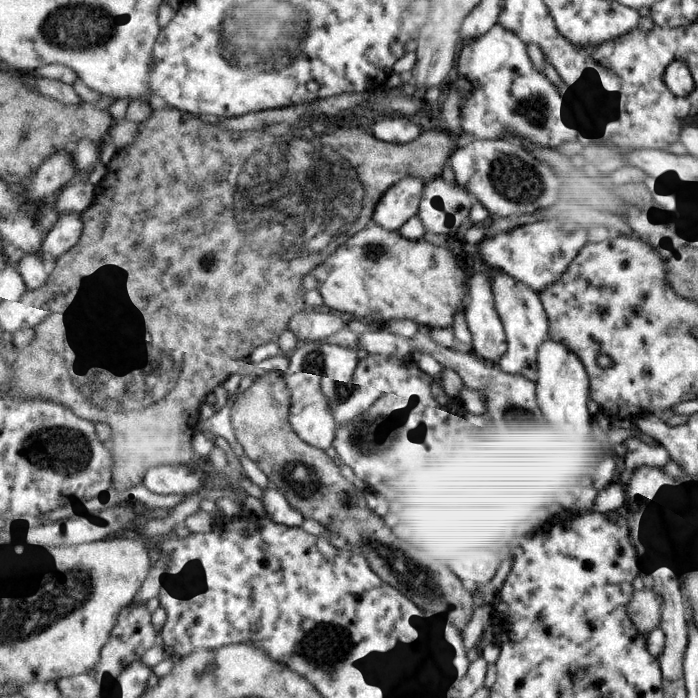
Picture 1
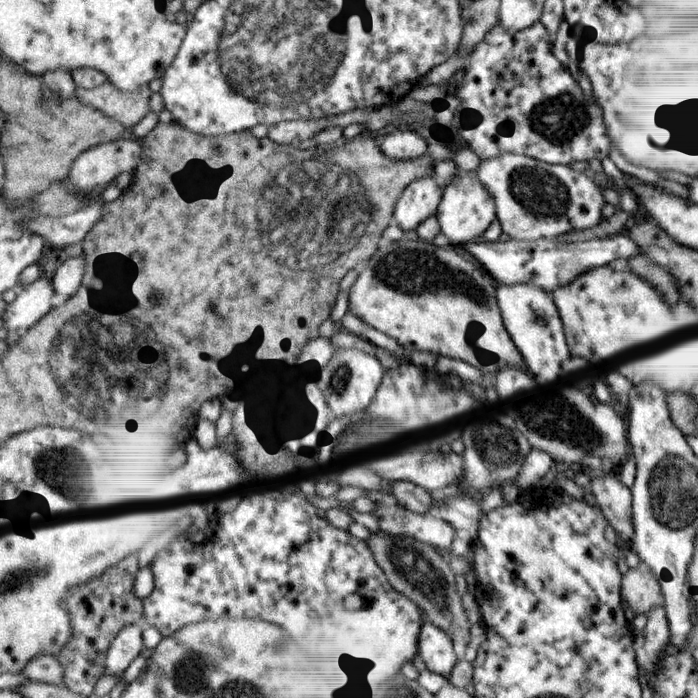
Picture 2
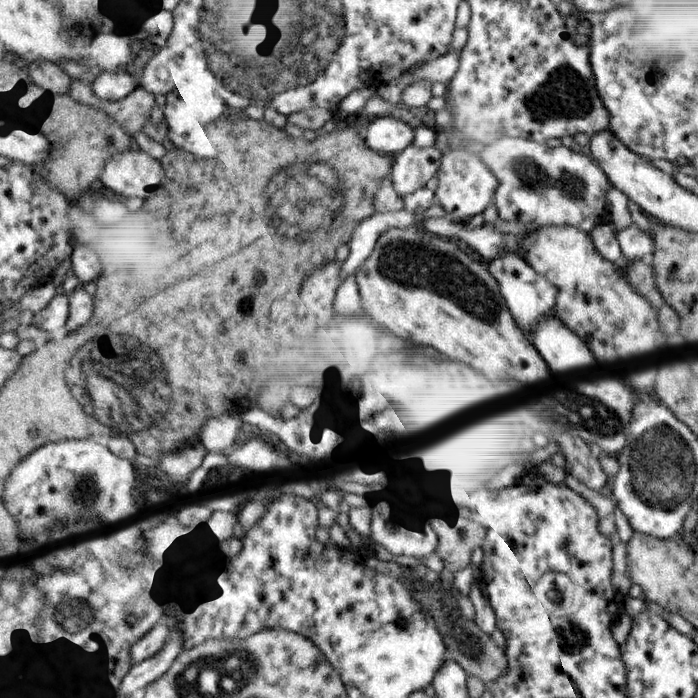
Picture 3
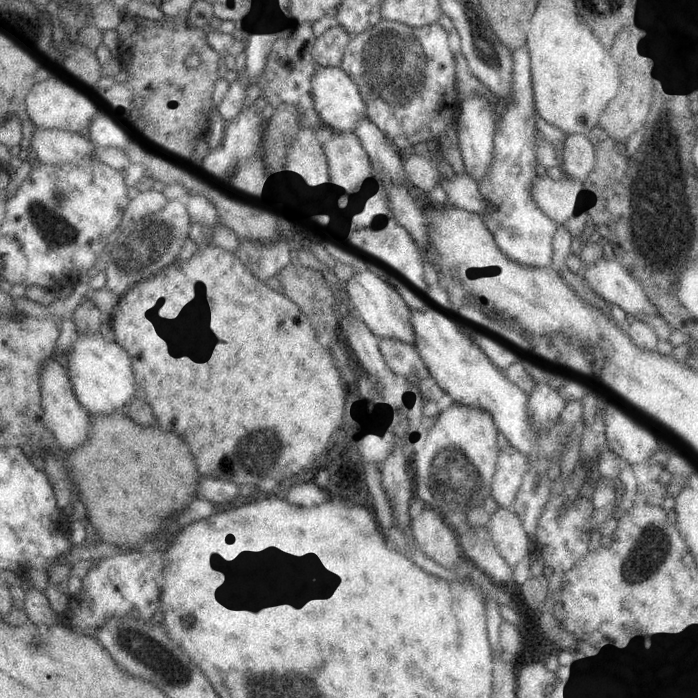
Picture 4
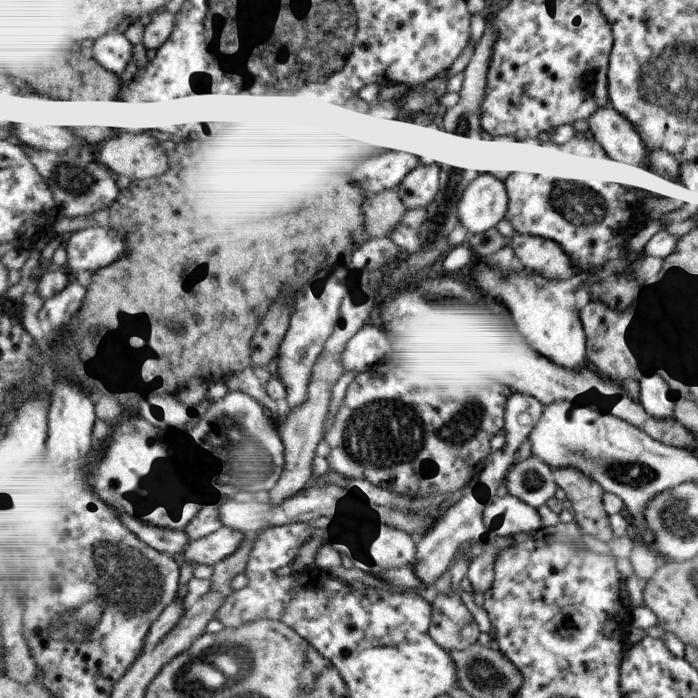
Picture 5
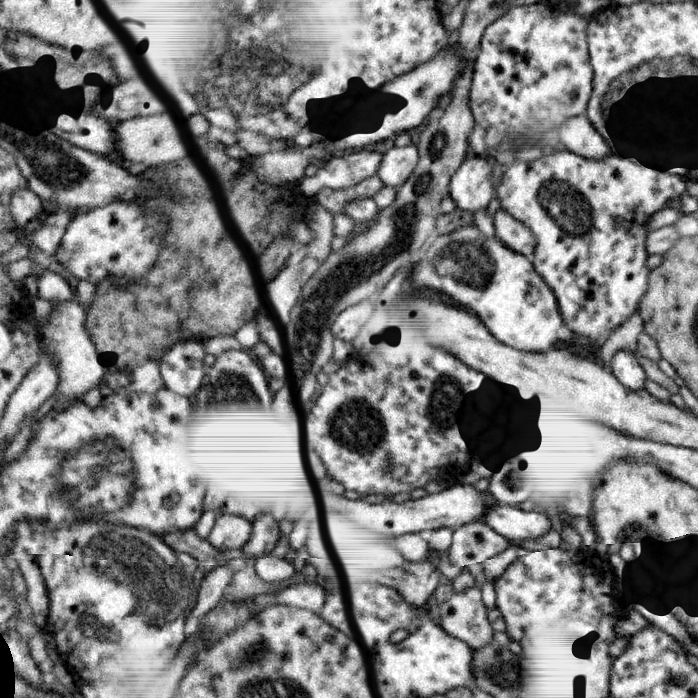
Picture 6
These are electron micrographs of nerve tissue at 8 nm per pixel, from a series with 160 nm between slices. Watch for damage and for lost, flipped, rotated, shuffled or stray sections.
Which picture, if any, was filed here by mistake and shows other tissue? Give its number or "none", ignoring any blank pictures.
4

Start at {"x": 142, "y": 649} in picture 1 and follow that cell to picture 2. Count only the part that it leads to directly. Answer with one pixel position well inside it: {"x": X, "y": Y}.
{"x": 100, "y": 612}

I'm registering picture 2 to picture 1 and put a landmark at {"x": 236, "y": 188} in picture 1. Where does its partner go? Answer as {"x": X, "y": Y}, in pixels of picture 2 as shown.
{"x": 254, "y": 202}

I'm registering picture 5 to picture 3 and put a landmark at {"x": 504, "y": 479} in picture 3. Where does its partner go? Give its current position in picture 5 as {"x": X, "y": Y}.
{"x": 520, "y": 529}

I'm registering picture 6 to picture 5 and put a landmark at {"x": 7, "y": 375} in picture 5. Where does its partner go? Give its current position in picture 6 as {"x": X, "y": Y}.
{"x": 0, "y": 369}

